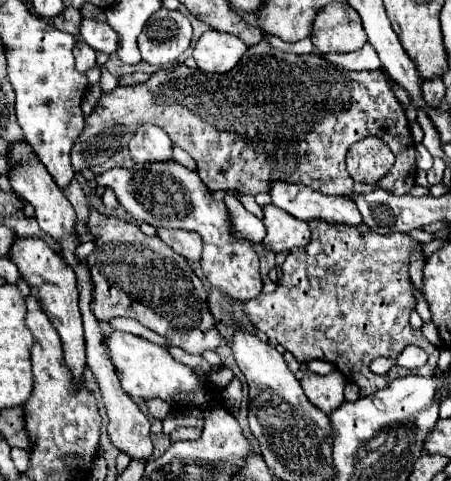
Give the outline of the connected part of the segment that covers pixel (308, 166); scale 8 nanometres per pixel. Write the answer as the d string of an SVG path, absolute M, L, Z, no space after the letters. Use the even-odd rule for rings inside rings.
M259 41L249 47L241 57L239 65L229 73L205 73L201 69L189 69L187 65L171 65L159 69L149 77L147 83L133 87L117 87L109 93L103 93L95 111L87 117L87 127L83 129L79 141L71 151L71 165L75 171L91 169L95 165L111 159L123 143L127 143L139 125L157 125L169 139L185 149L197 163L201 181L211 189L237 189L247 195L265 193L263 183L269 181L287 181L303 183L323 195L351 195L351 193L369 193L377 187L393 191L395 195L409 193L415 185L415 143L409 133L409 123L405 119L403 107L395 97L385 73L375 71L347 71L335 67L321 59L319 55L295 55L273 49L267 41ZM365 137L381 137L391 145L391 151L397 159L397 177L385 175L377 185L355 183L345 167L347 149Z

